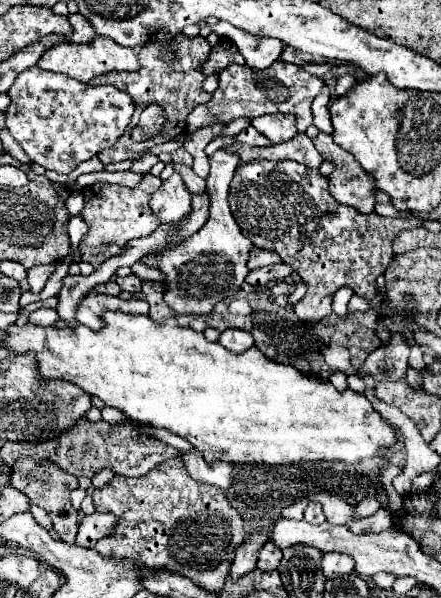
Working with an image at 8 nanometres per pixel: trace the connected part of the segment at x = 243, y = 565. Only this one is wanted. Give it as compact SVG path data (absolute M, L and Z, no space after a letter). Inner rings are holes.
M265 528L263 532L253 532L253 536L249 536L249 540L245 540L245 544L237 548L229 572L231 580L239 580L257 566L257 552L261 544L265 544L265 540L269 540L269 528Z

